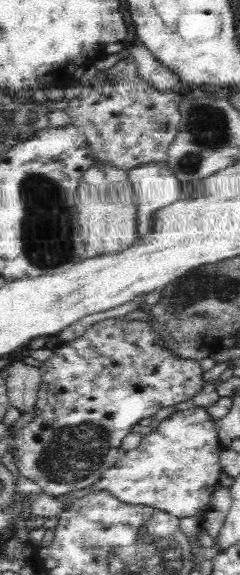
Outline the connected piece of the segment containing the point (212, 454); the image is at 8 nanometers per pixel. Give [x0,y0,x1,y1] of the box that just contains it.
[87,406,220,520]

